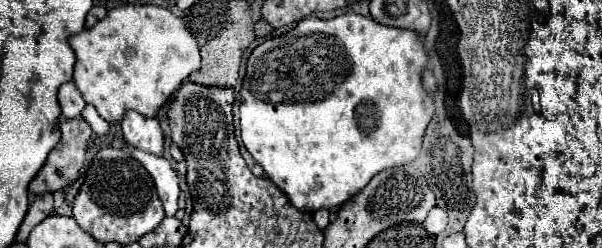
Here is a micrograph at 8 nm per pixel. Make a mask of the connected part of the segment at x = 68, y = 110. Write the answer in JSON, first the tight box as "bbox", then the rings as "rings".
{"bbox":[57,83,85,117],"rings":[[[65,83],[59,87],[59,93],[57,93],[57,99],[59,99],[59,105],[63,109],[63,115],[65,117],[81,117],[83,109],[85,109],[85,101],[79,93],[79,89],[73,85],[73,83]]]}

